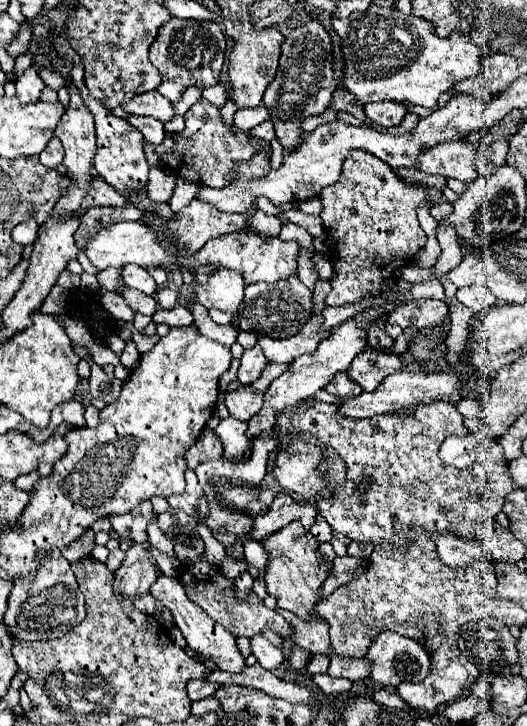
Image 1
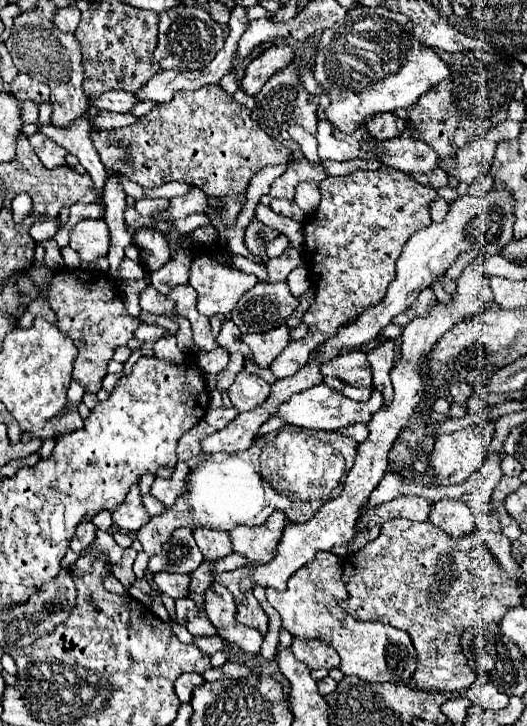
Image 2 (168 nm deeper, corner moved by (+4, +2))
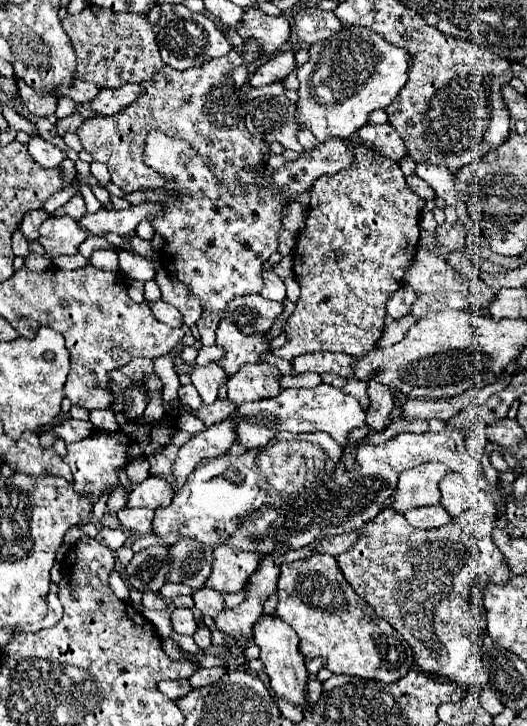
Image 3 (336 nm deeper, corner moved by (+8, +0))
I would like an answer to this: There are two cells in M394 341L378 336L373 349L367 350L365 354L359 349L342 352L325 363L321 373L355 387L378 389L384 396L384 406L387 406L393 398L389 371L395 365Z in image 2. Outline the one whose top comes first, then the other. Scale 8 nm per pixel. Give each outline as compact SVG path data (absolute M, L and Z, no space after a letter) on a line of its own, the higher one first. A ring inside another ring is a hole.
M378 336L375 339L377 345L365 353L366 360L371 366L372 386L382 392L384 406L387 406L393 398L389 371L395 365L394 341L384 336Z
M359 349L342 352L321 368L323 376L333 377L348 385L372 389L372 373L366 355Z

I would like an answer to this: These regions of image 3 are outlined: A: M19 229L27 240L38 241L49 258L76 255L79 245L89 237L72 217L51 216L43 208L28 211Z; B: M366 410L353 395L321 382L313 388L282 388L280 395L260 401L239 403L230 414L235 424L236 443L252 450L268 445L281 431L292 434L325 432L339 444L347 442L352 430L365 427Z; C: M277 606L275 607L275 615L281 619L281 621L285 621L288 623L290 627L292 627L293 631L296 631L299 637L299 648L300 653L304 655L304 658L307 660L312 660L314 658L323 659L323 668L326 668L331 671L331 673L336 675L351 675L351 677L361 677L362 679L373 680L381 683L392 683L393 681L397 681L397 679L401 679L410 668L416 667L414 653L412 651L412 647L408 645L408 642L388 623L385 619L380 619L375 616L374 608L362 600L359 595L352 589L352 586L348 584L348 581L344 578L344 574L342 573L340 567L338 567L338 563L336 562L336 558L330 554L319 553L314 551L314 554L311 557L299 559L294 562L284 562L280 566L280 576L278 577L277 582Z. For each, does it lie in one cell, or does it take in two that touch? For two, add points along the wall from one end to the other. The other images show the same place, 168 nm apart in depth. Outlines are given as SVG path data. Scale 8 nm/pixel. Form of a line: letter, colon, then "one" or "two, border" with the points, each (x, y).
A: two, border (50, 217), (38, 227), (38, 240)
B: one
C: one

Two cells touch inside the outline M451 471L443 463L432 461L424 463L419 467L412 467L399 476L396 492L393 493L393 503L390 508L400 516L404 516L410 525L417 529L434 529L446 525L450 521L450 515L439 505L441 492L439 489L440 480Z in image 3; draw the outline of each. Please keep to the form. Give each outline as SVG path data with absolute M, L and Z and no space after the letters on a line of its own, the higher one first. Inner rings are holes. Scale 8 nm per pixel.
M432 461L419 467L412 467L399 476L393 503L390 508L400 516L414 508L439 505L441 492L440 480L451 471L443 463Z
M442 505L414 508L406 511L404 517L410 525L417 529L438 528L446 525L451 519Z

